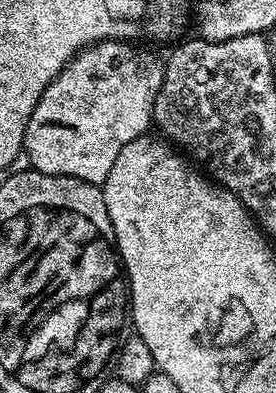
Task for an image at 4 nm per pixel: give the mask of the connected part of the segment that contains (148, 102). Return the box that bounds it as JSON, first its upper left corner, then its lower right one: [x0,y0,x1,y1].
[23,40,165,184]

